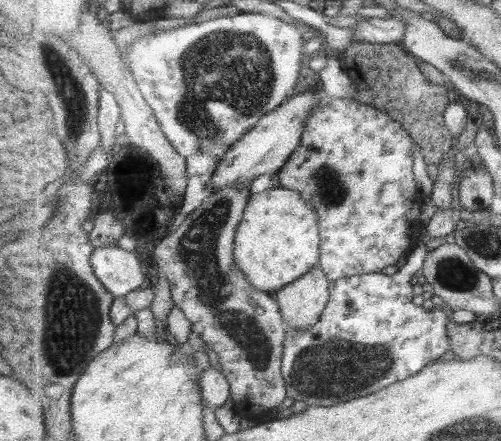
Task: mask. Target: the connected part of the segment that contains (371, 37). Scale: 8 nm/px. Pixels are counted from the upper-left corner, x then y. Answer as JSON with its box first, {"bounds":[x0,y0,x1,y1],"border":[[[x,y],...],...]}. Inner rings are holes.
{"bounds":[352,18,407,44],"border":[[[373,18],[367,22],[352,22],[357,27],[357,37],[362,43],[400,44],[407,34],[407,22],[400,18]]]}

